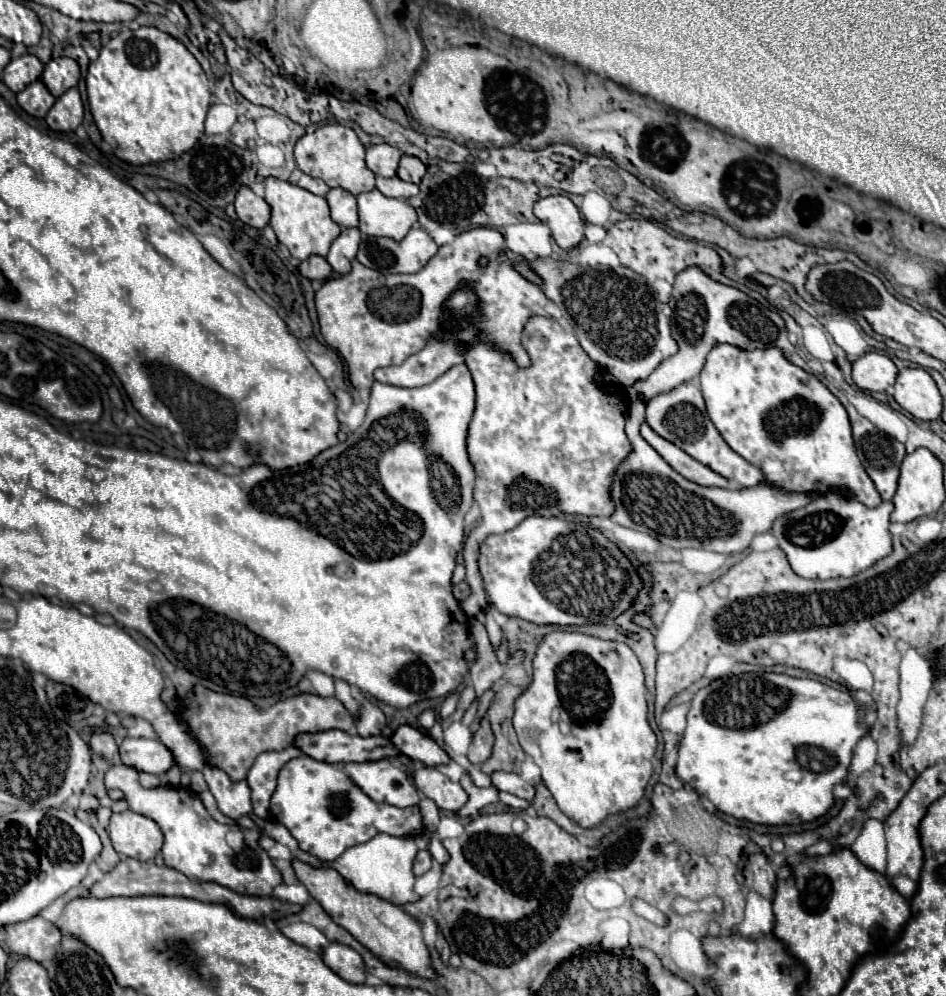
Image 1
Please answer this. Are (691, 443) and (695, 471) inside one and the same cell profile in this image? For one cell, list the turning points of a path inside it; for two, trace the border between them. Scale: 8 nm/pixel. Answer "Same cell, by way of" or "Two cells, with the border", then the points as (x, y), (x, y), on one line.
Two cells, with the border (664, 439), (674, 443), (676, 447), (688, 453), (690, 457), (694, 457), (700, 463), (707, 465), (712, 471), (716, 471), (722, 477)

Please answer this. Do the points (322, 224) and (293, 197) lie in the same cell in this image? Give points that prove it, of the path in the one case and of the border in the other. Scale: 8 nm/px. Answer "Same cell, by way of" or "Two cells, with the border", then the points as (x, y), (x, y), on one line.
Same cell, by way of (321, 223), (299, 216)

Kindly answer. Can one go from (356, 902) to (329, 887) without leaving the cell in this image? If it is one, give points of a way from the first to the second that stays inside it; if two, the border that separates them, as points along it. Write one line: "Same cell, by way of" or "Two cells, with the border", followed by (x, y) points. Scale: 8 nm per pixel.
Same cell, by way of (330, 886)

